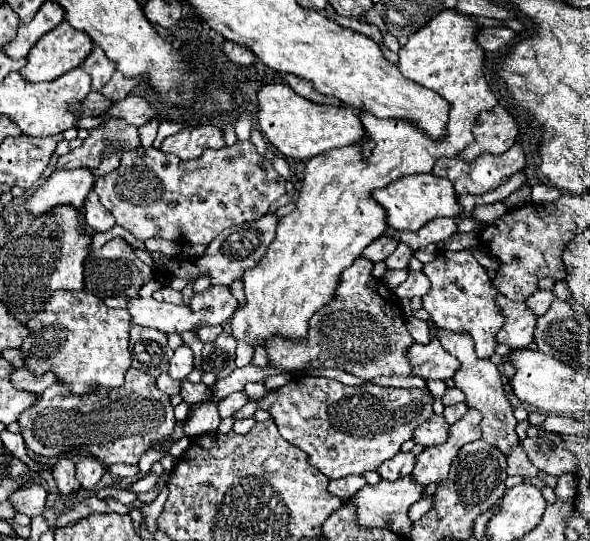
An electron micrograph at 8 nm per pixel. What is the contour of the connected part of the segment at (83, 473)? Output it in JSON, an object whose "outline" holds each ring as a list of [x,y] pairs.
{"outline":[[[86,457],[78,461],[76,465],[76,479],[82,485],[82,489],[92,489],[104,475],[104,465],[92,457]]]}

